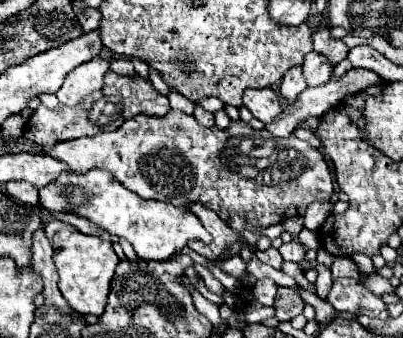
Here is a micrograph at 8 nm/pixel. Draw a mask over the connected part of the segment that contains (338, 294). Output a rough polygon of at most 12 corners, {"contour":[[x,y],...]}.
{"contour":[[335,279],[327,301],[337,311],[387,319],[383,299],[355,279]]}

